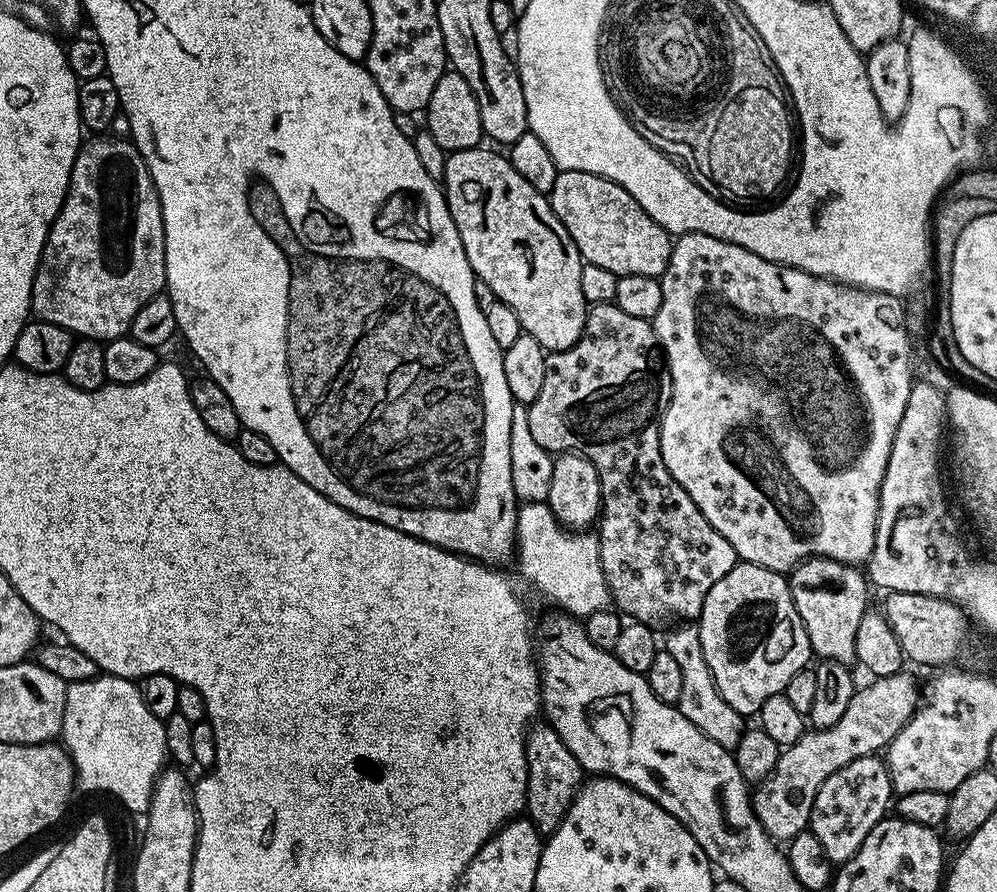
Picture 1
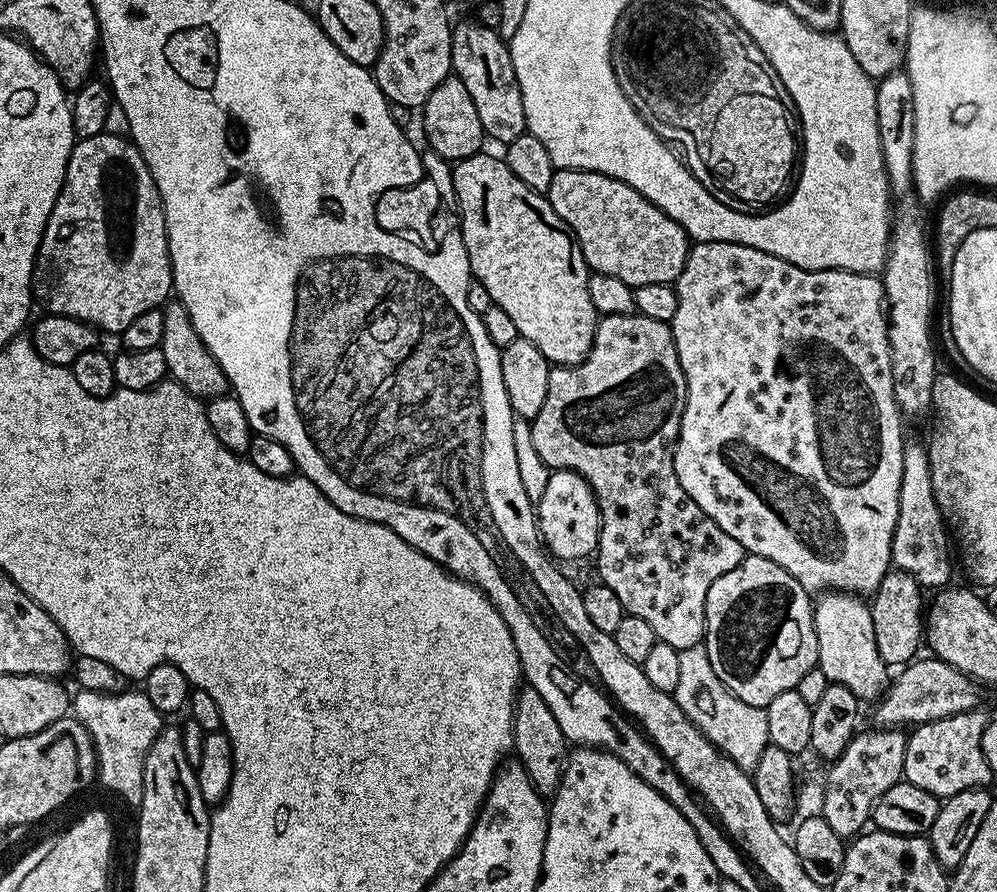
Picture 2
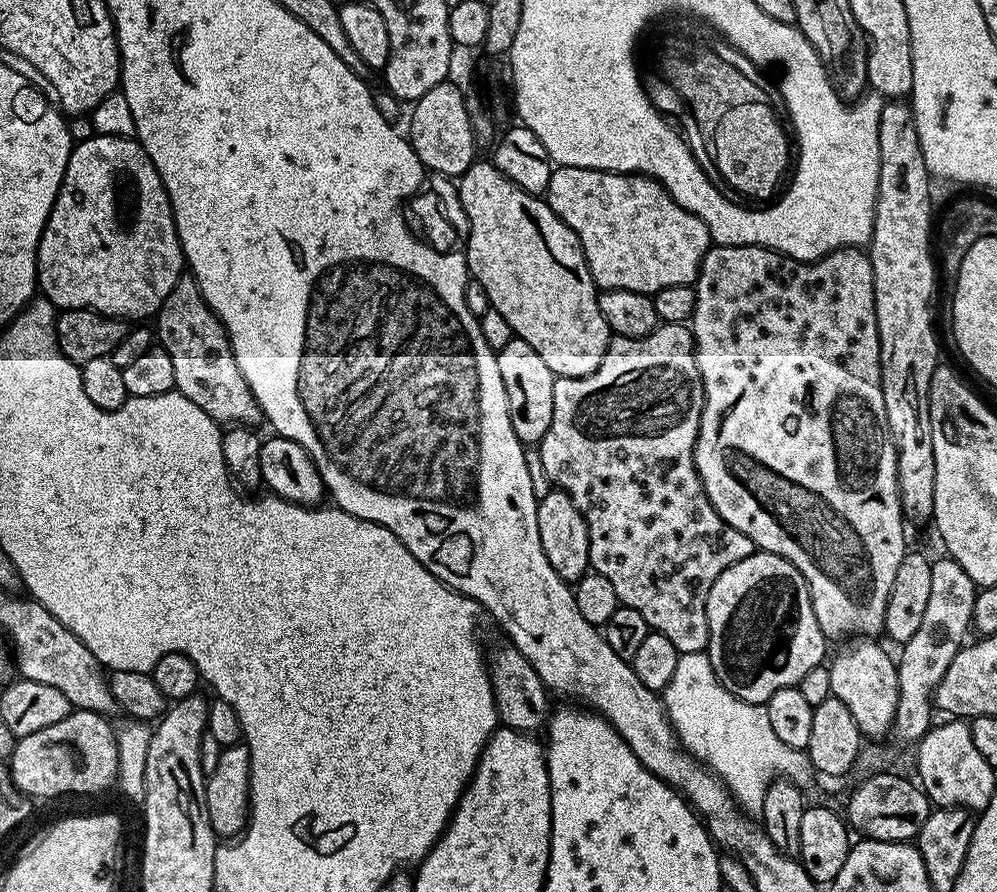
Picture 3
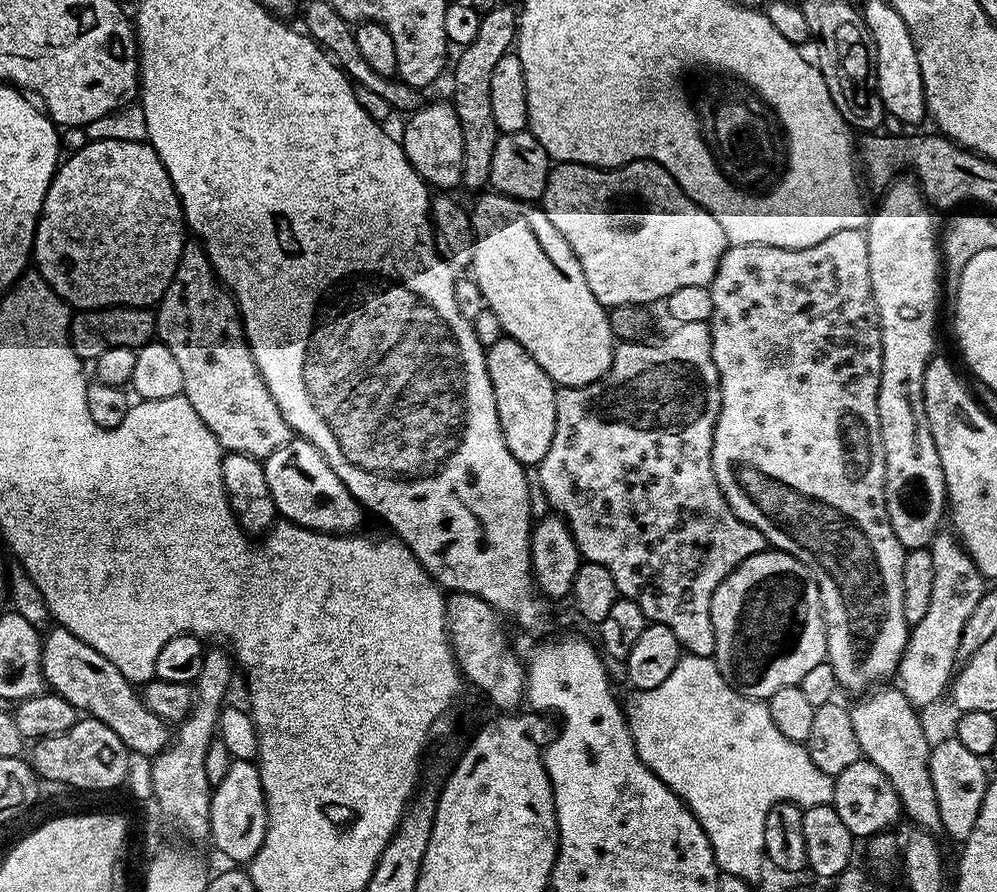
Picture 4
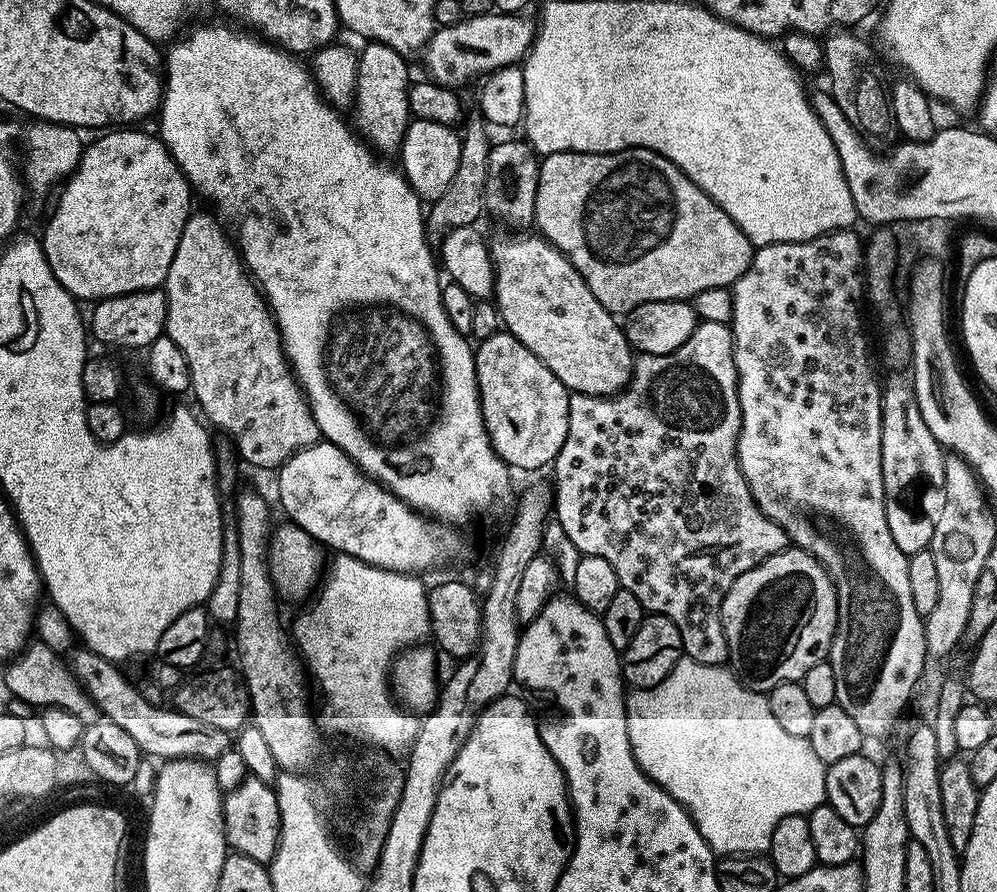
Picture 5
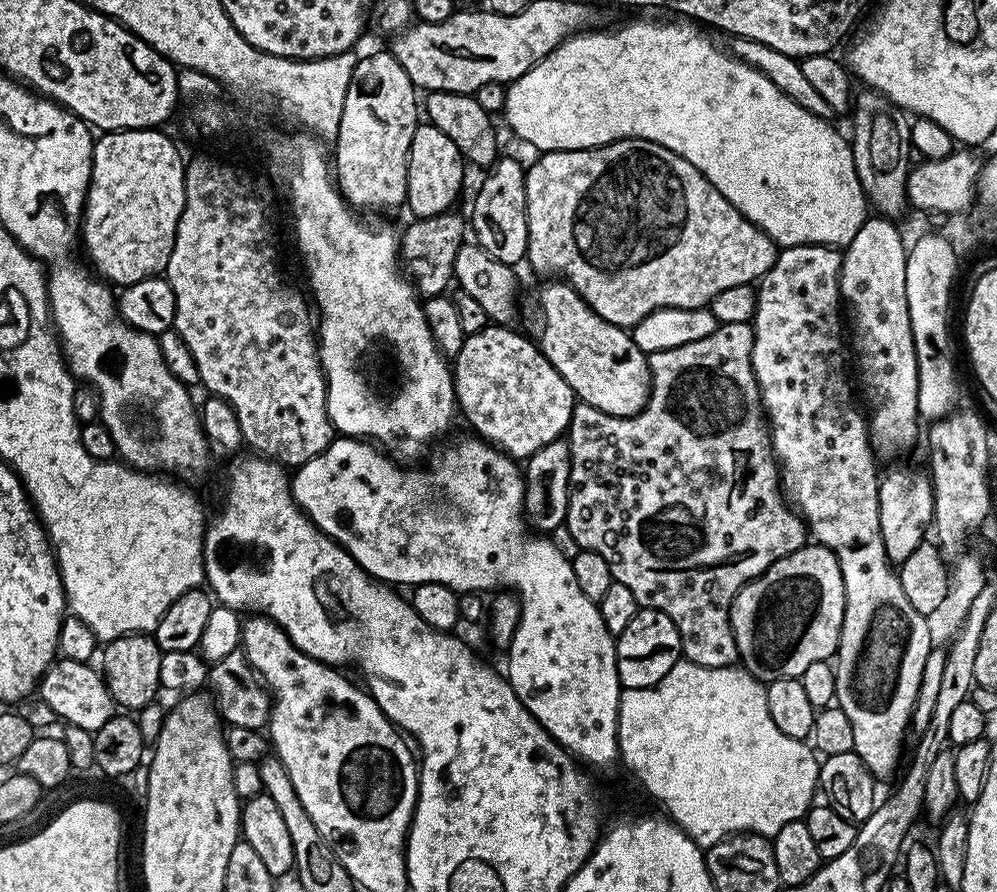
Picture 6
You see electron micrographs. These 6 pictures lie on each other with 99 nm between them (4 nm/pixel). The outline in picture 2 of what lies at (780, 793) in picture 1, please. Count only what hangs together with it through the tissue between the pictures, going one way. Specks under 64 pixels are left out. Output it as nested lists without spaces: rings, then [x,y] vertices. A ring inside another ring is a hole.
[[[917,658],[901,667],[889,683],[882,699],[875,705],[876,724],[886,728],[900,728],[929,724],[942,718],[950,718],[959,712],[971,712],[977,707],[981,689],[977,681],[965,672],[959,672],[945,660]]]

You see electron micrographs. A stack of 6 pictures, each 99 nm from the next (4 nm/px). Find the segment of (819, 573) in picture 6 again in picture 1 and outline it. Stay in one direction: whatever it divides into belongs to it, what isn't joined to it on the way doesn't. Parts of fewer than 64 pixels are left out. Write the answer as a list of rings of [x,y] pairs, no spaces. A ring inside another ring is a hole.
[[[737,562],[730,574],[718,578],[718,582],[710,586],[706,602],[702,602],[698,627],[702,654],[706,654],[706,666],[710,666],[710,674],[720,696],[726,698],[736,713],[745,718],[755,717],[766,698],[774,698],[774,694],[783,692],[790,678],[794,678],[798,670],[809,667],[811,660],[808,659],[814,656],[785,573],[766,570],[766,566]]]

